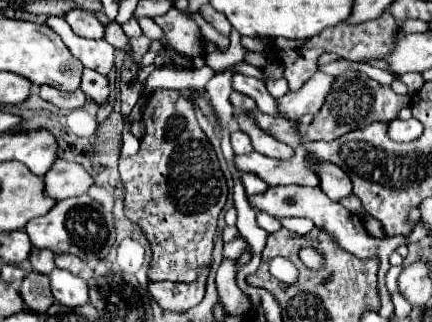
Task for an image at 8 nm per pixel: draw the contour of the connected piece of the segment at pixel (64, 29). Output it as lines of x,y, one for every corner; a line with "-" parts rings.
51,16
47,20
47,26
51,26
61,36
65,46
71,50
75,58
81,60
85,68
91,68
99,74
109,74
109,70
113,68
113,52
115,52
111,44
107,44
105,40
87,40
73,34
69,24
61,16

